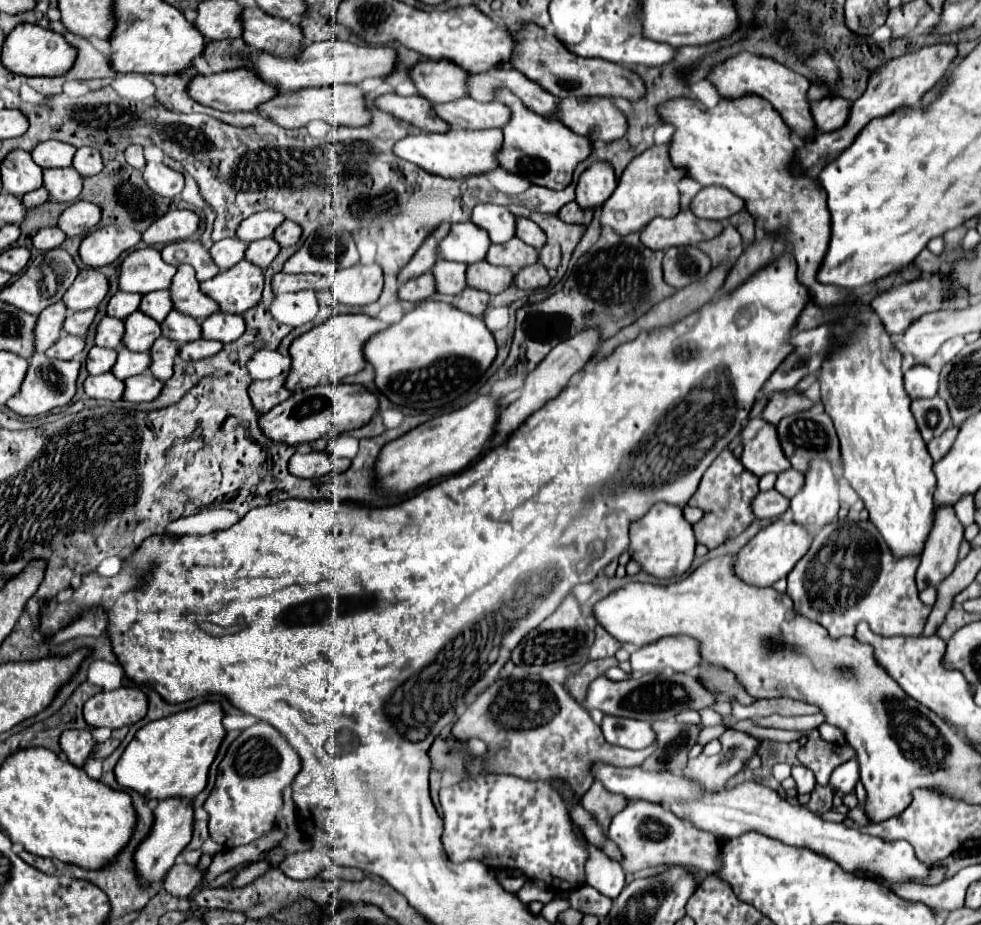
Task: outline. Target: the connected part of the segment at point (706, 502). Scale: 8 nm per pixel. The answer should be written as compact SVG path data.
M729 449L721 451L721 455L717 455L717 459L709 465L709 471L705 471L705 479L701 479L697 491L687 503L691 507L701 507L705 511L705 519L693 525L697 541L713 549L725 543L727 539L737 537L755 519L751 511L751 501L759 493L757 483L759 477L741 467L741 461L735 459Z

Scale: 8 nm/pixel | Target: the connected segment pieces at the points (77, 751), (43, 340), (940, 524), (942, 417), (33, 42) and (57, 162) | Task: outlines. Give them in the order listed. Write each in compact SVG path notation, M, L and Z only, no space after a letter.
M73 729L61 735L61 749L67 755L67 759L77 767L81 767L81 763L87 761L87 757L93 751L93 745L95 739L89 729Z
M61 301L45 307L45 311L39 313L37 327L33 329L33 333L35 333L35 351L47 351L59 339L65 315L67 315L67 309Z
M941 505L935 517L935 527L925 543L921 563L917 569L917 589L939 585L955 567L957 551L963 541L963 525L959 523L955 509Z
M937 395L931 399L913 399L911 411L925 443L929 443L929 439L933 437L939 437L945 429L951 427L947 403Z
M19 23L7 37L3 43L3 53L1 53L1 63L11 71L11 73L19 73L19 75L45 75L45 77L53 77L53 75L63 75L75 61L75 49L63 39L63 35L45 29L41 25L33 25L33 23Z
M41 141L33 151L33 161L39 167L69 167L75 155L75 147L63 141Z

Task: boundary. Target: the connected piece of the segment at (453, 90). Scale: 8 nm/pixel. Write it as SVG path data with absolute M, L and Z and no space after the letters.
M421 59L409 67L409 77L417 93L431 103L447 103L465 95L467 71L451 61Z

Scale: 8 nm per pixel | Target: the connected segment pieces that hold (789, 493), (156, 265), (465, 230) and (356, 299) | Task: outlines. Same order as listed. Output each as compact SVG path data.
M789 469L789 471L783 471L777 475L775 489L781 495L785 495L787 499L791 499L801 487L803 487L803 475L797 469Z
M135 249L123 259L119 267L119 291L149 293L167 289L175 271L177 267L167 265L157 249Z
M465 221L451 225L449 235L445 235L445 239L437 245L437 251L447 261L477 263L485 259L489 245L491 245L489 235L471 221Z
M357 263L349 269L335 271L331 291L333 297L351 307L363 307L373 303L383 289L383 273L377 263L363 265Z

